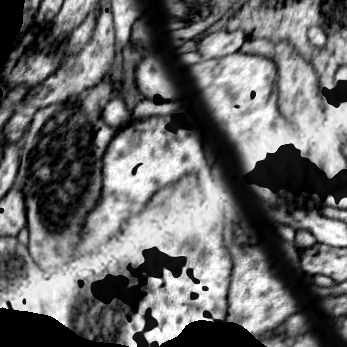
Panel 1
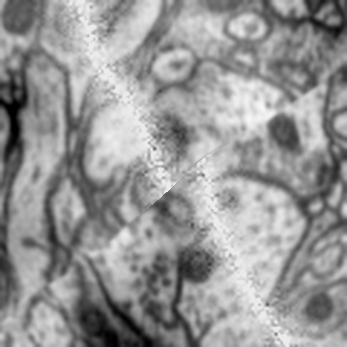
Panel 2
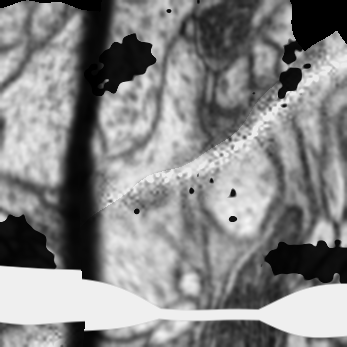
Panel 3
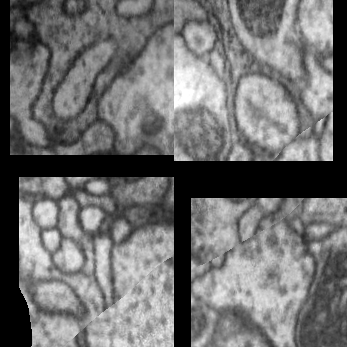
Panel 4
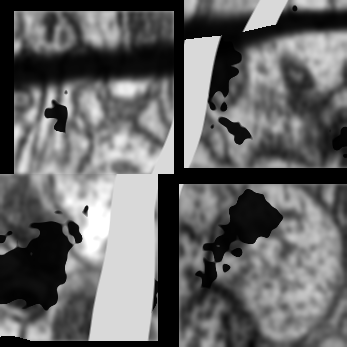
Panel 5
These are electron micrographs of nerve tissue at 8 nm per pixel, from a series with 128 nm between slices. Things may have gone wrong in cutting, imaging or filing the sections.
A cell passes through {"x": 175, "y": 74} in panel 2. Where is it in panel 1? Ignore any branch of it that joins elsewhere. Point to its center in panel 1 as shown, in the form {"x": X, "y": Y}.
{"x": 220, "y": 44}

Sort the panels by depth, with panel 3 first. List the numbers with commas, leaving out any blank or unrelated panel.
3, 1, 4, 5, 2

